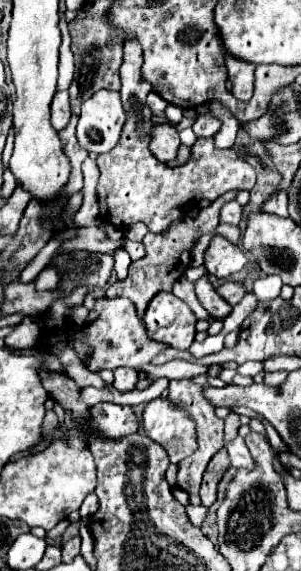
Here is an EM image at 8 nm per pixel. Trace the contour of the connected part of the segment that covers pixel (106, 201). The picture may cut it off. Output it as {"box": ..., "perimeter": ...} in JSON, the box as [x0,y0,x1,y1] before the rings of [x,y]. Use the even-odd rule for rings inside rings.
{"box":[97,37,257,233],"perimeter":[[[133,37],[125,43],[125,55],[121,65],[121,99],[127,109],[127,123],[123,127],[119,143],[109,151],[97,157],[101,169],[97,197],[101,207],[101,221],[115,227],[131,227],[143,221],[151,233],[163,233],[171,227],[173,221],[187,215],[187,211],[197,205],[201,199],[215,201],[231,189],[251,191],[257,175],[255,169],[237,155],[233,149],[217,149],[213,139],[205,139],[205,155],[201,159],[189,159],[185,165],[171,169],[169,165],[157,161],[147,143],[149,143],[149,125],[151,111],[145,107],[145,97],[151,91],[151,85],[141,75],[143,49]]]}

